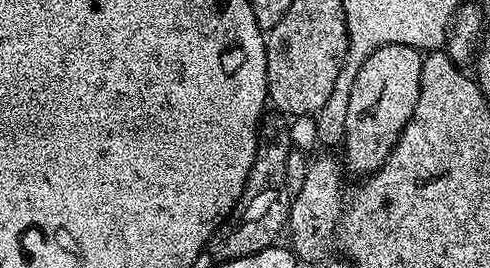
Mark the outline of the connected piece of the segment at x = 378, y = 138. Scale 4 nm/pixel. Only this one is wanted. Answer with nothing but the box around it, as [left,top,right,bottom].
[342,43,423,176]

